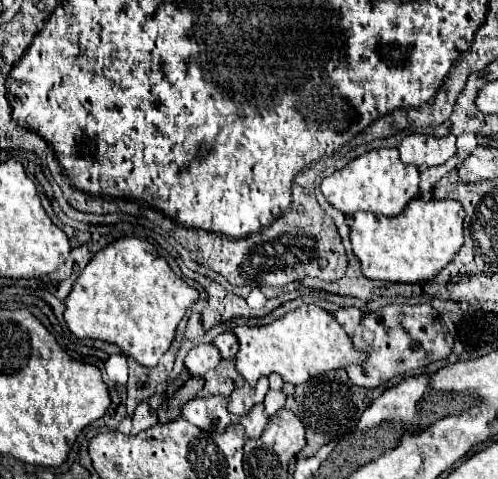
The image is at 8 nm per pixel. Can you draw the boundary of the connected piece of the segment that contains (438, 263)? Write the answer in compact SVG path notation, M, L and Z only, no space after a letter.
M412 199L406 209L390 219L382 219L382 215L366 215L366 213L354 213L354 223L350 227L350 243L352 251L360 261L360 271L368 279L376 281L392 281L392 283L424 283L436 277L460 251L464 243L464 211L458 201L424 201L424 199Z

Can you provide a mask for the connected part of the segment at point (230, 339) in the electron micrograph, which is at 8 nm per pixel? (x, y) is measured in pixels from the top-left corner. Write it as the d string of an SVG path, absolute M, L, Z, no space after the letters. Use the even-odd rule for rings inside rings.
M232 331L220 333L218 337L214 337L212 343L218 347L218 351L220 351L220 355L222 355L224 359L234 359L234 355L236 355L236 351L238 351L238 341L234 339L234 333L232 333ZM232 343L234 343L234 347L232 347ZM226 347L228 347L228 351L226 351ZM224 353L232 353L232 355L224 355Z

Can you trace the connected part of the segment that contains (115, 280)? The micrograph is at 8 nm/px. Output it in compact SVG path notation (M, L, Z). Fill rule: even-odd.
M124 237L102 251L98 251L86 269L78 275L74 281L74 287L70 295L66 297L64 305L64 319L68 329L82 339L100 339L106 343L112 343L122 349L124 355L136 359L144 367L154 367L160 357L168 351L170 343L174 341L174 333L182 317L186 315L186 309L192 307L192 303L198 299L198 291L190 287L186 281L182 281L166 263L164 257L160 257L152 243L138 239L138 237Z

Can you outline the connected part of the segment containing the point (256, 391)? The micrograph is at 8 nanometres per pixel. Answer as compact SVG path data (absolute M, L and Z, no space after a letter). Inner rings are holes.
M262 377L254 387L248 383L240 383L234 389L234 393L228 397L228 411L238 417L244 417L254 405L264 401L266 393L268 393L268 379L266 377Z

